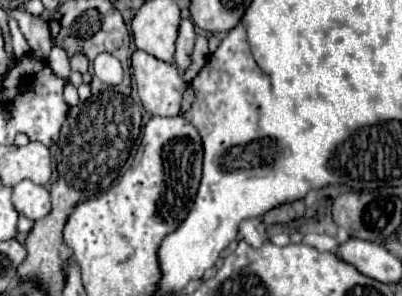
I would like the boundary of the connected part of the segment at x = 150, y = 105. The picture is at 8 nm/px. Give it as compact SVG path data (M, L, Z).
M135 50L131 66L143 108L151 116L177 116L187 86L177 66L141 50Z

